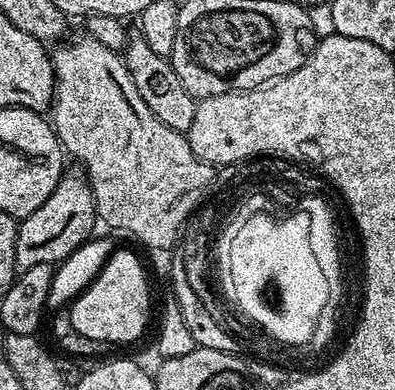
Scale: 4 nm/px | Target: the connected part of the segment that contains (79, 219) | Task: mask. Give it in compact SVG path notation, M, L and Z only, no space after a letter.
M63 176L58 181L57 188L48 196L48 200L44 200L44 204L36 208L36 212L32 212L27 218L18 222L17 269L24 271L32 268L32 264L41 262L59 264L65 261L78 246L91 237L90 229L93 228L94 222L96 223L96 215L90 183L82 176L78 178Z

